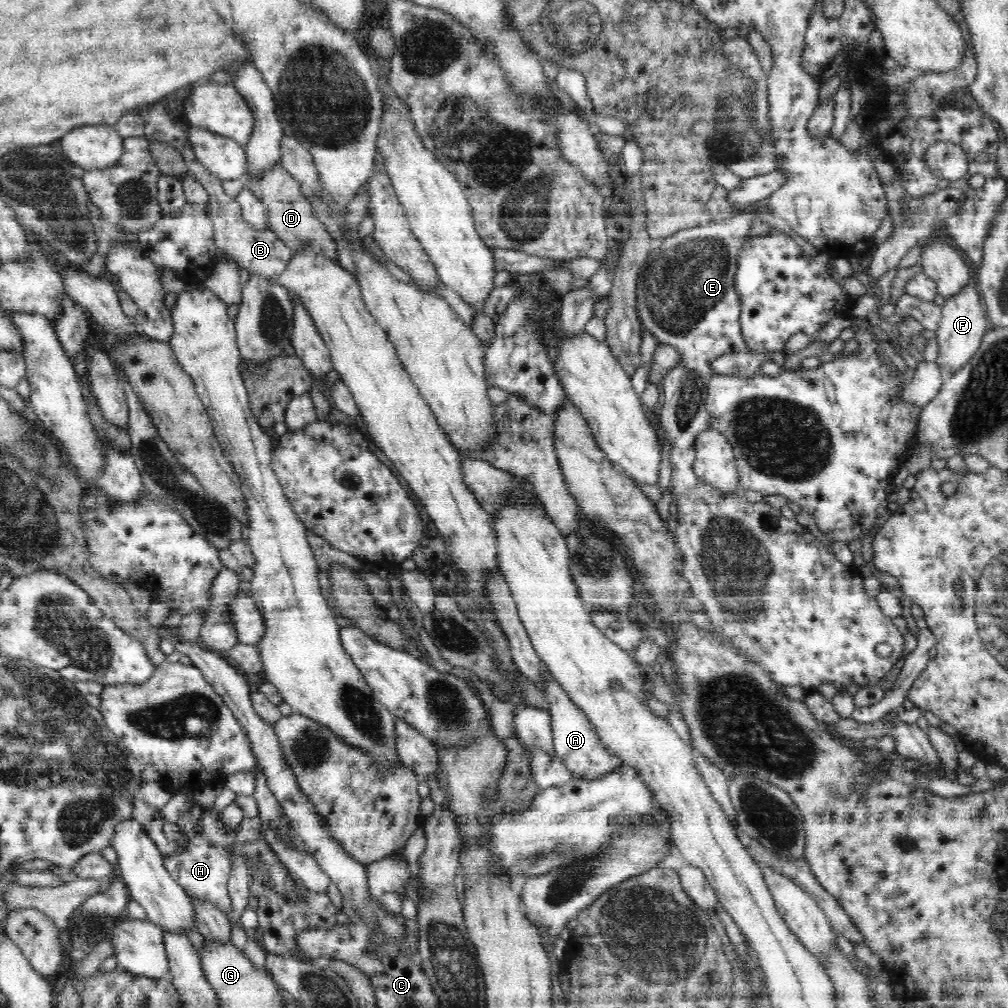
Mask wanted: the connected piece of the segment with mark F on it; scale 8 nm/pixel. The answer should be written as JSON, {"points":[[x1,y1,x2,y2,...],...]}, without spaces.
{"points":[[972,279,967,285,963,286,961,293,949,296,943,303,942,318,936,330,938,349,936,364,941,368,944,378,966,366,976,351,979,350,986,332,986,311,982,308,982,300,977,291,976,281]]}

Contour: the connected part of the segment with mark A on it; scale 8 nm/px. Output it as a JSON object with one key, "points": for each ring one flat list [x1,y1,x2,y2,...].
{"points":[[541,664,541,672,543,672,541,674,543,691,551,704,549,713,553,733,552,742,554,743,556,755,562,759,564,766,572,771,574,777,594,780,601,776,605,777,622,765,622,760,610,754,604,748,598,733,596,733,596,728,592,727,590,720,587,719,586,712,571,700,566,689,555,680,554,676,551,676,550,669,546,667,546,664]]}

